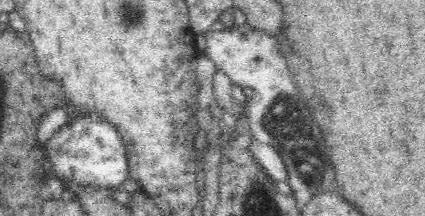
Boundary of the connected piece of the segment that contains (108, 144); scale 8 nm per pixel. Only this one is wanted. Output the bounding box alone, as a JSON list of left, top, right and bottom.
[42,114,129,188]

